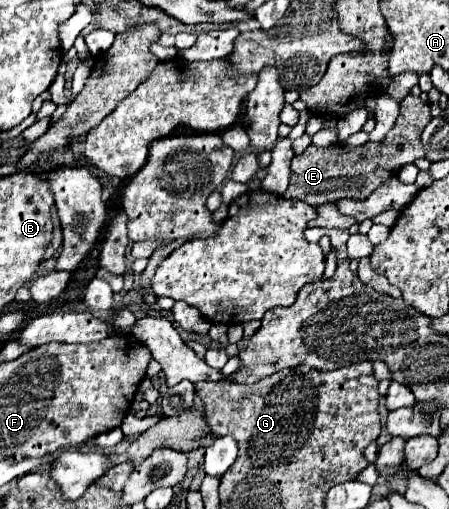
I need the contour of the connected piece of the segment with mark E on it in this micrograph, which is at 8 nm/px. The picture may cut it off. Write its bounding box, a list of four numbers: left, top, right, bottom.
[285,96,431,206]

